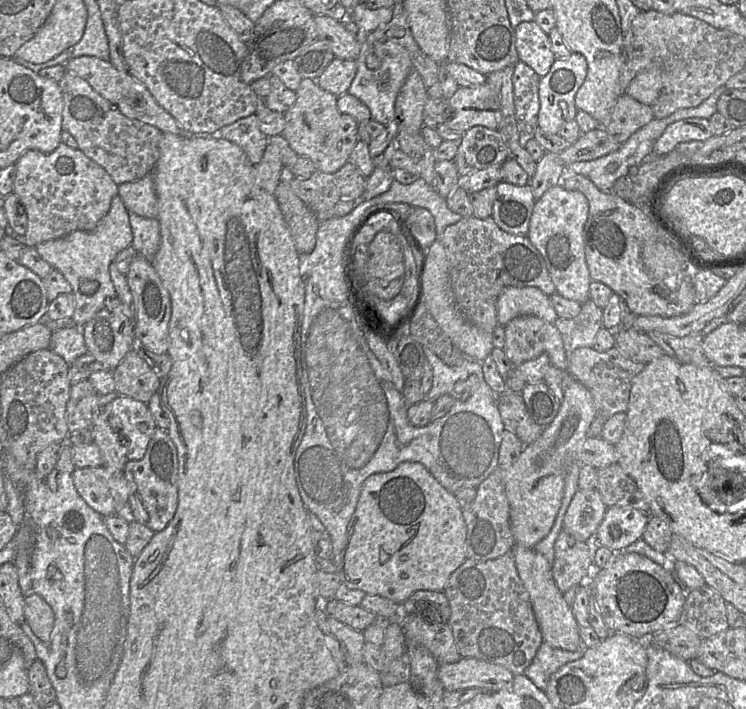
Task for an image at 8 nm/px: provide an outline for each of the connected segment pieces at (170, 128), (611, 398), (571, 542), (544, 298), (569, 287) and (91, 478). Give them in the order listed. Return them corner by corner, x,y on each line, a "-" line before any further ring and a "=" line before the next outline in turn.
80,56
70,58
64,67
66,71
85,80
95,92
115,105
124,116
152,125
162,133
171,133
180,136
188,135
177,121
155,101
141,82
129,73
118,71
109,60
102,60
92,56
=
617,346
604,352
592,347
580,347
567,353
568,372
588,389
598,417
602,418
627,411
632,381
645,365
626,357
=
561,531
554,545
554,560
552,563
553,579
558,589
565,594
570,588
584,584
586,581
591,580
594,572
594,550
599,546
596,542
596,535
593,536
592,541
580,542
573,538
566,531
=
506,287
498,296
496,310
501,326
522,315
535,316
549,323
558,318
549,296
537,287
=
561,185
553,186
536,201
527,234
546,263
556,293
581,305
590,299
592,281
584,247
584,226
588,212
589,203
583,193
566,190
=
104,466
83,467
76,468
71,475
78,494
103,517
117,515
128,504
131,481
124,471

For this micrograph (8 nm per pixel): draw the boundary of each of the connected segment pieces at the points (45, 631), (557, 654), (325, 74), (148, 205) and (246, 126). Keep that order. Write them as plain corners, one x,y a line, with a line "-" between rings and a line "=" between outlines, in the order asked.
37,594
25,596
24,619
41,641
46,644
50,643
50,634
54,626
54,612
42,597
=
543,641
523,674
544,691
551,675
566,663
580,659
583,652
584,649
568,651
555,648
=
334,57
316,81
322,89
338,97
347,93
356,72
355,60
=
152,172
137,181
119,184
117,195
129,213
157,218
158,202
=
256,114
240,118
212,135
241,147
253,164
261,160
268,145
268,136
260,130

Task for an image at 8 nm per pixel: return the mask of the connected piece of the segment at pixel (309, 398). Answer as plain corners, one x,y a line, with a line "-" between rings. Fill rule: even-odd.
419,177
417,180
410,184
402,184
394,180
390,188
371,199
360,199
353,210
343,217
333,217
327,220
319,220
319,225
316,234
316,244
312,252
301,255
300,261
300,272
305,283
305,304
304,304
304,315
302,323
302,347
301,347
301,357
302,357
302,369
301,369
301,386
303,390
303,396
306,406
306,427
303,438
296,450
294,458
294,471
297,487
301,496
301,499
308,510
308,512
313,513
321,521
321,523
326,528
330,535
332,543
332,558
335,559
335,564
338,567
338,558
340,553
343,551
346,537
347,537
347,526
355,511
360,490
363,482
372,474
381,472
390,472
394,470
402,462
419,462
423,464
427,470
433,475
433,477
449,492
455,494
460,489
463,488
476,488
486,479
489,475
499,466
499,450
502,441
502,436
504,432
504,423
501,419
499,409
498,409
498,395
490,388
486,383
484,378
481,379
480,387
477,389
465,389
464,391
459,391
461,395
461,400
456,400
450,409
450,411
438,420
429,422
427,425
422,427
413,426
407,417
408,405
406,404
402,392
397,390
389,376
385,371
380,361
374,355
374,353
369,348
358,324
358,315
353,307
352,301
350,299
349,291
345,282
344,277
344,246
347,237
353,230
353,228
358,224
358,222
364,217
366,211
374,206
383,206
392,203
406,203
414,207
421,207
428,210
435,223
435,229
437,233
437,238
441,237
445,229
460,221
463,217
459,214
452,212
446,203
446,199
441,197
437,191
434,189
433,185
425,182
425,180

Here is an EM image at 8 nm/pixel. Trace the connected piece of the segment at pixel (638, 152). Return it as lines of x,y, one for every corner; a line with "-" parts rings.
724,86
716,89
712,95
697,107
679,109
663,119
653,119
631,135
630,138
621,145
619,150
611,154
607,154
595,160
575,162
566,166
562,173
562,179
581,174
587,177
600,191
610,192
612,186
619,178
628,175
632,168
637,168
643,162
645,157
652,153
654,143
662,135
668,125
677,120
686,118
709,119
715,112
717,112
716,103
725,90

